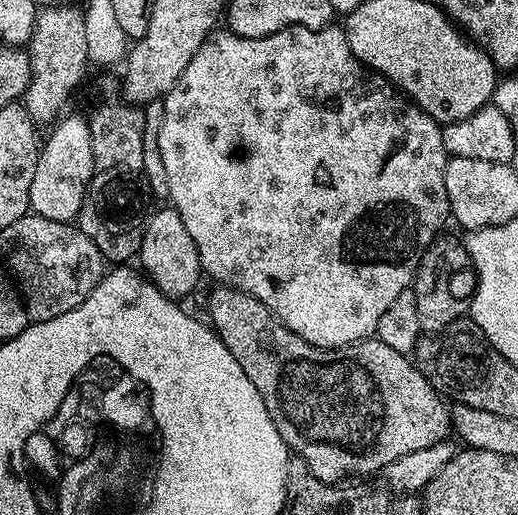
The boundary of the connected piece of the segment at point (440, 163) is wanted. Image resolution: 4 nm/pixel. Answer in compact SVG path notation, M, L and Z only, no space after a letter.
M327 26L324 28L300 28L292 27L280 30L276 34L268 34L264 38L244 38L237 36L229 30L215 30L210 33L210 37L202 43L200 50L196 50L196 54L192 54L192 62L188 62L188 66L184 66L184 74L180 74L180 78L176 82L176 86L172 86L172 90L162 100L164 106L164 118L162 125L158 131L158 141L160 142L160 158L164 158L164 174L168 174L168 197L169 203L180 214L180 218L184 218L184 226L188 230L188 234L192 234L192 242L196 242L196 250L200 254L200 262L202 263L202 271L207 277L218 280L219 285L227 288L235 288L241 292L246 292L249 296L254 296L261 304L270 308L271 314L277 318L281 324L288 326L288 330L292 330L300 338L304 338L304 342L308 342L312 346L320 346L321 348L342 348L345 344L355 344L357 340L369 340L378 331L378 323L384 315L384 310L388 310L388 306L392 306L392 301L399 294L404 294L413 285L414 275L418 269L418 263L422 261L422 254L434 243L438 232L442 228L442 223L448 220L450 216L450 203L448 202L448 190L444 186L444 174L446 173L446 161L448 153L444 146L444 138L442 137L443 125L437 124L426 111L418 107L414 101L410 99L406 93L399 91L398 87L381 73L373 71L358 61L349 49L346 36L341 27Z

